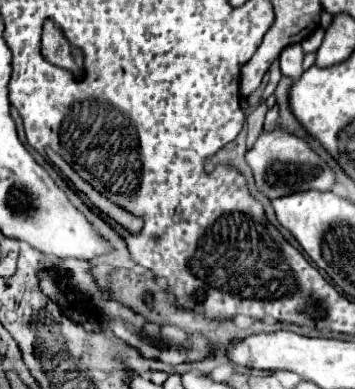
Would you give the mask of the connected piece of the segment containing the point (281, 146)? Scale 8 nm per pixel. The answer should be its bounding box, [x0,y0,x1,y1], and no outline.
[246,129,334,201]

